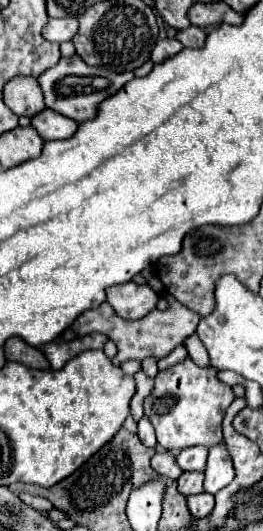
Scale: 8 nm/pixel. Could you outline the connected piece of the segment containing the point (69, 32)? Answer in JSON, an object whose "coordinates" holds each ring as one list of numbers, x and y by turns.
{"coordinates":[[76,17,49,18,48,23,44,25,44,39,54,41,54,43,62,43,68,41,76,35,79,22]]}

